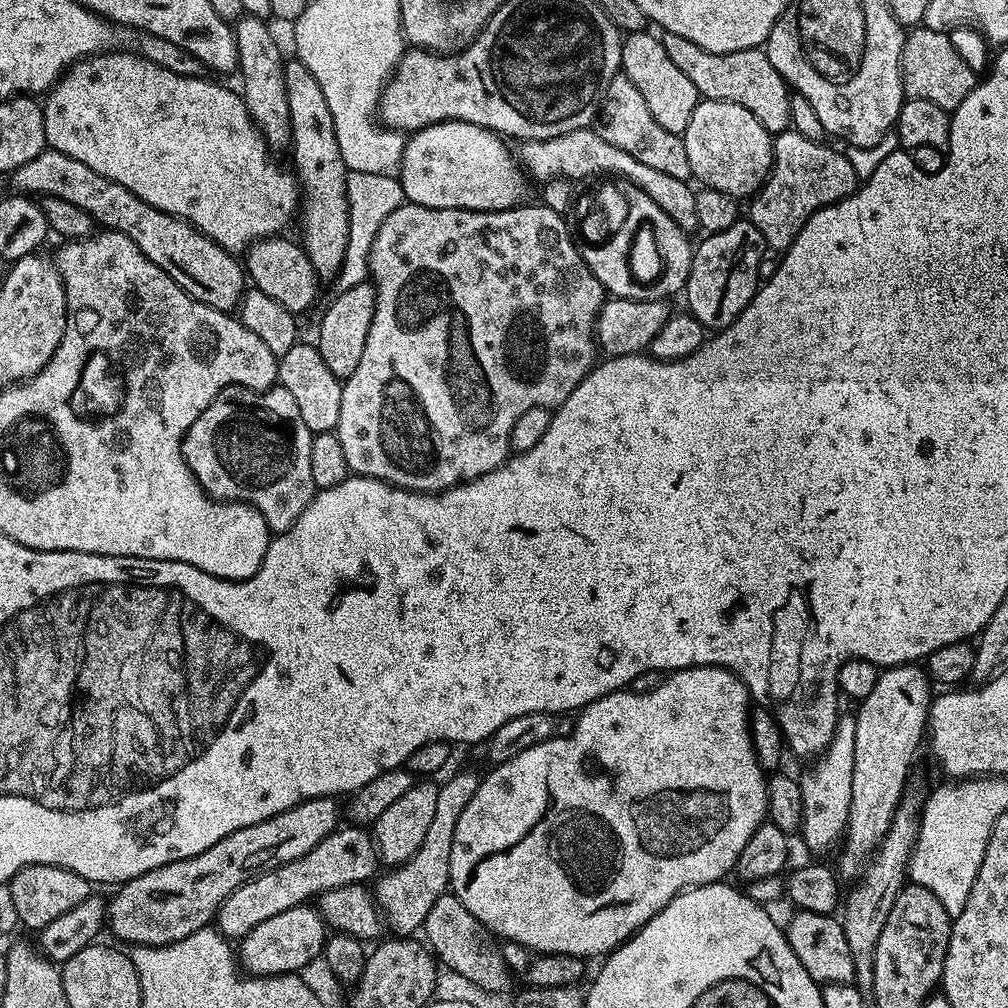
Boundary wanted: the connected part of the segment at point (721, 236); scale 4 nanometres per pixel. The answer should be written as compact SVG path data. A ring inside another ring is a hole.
M747 218L737 220L730 230L714 232L703 239L695 245L688 284L683 290L683 295L688 296L686 308L706 330L729 328L738 314L746 310L761 283L760 255L766 252L766 245L762 234Z

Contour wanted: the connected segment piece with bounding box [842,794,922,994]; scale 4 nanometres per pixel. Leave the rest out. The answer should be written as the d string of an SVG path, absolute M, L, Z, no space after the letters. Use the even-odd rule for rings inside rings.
M905 795L900 805L896 807L894 818L890 822L890 830L882 838L882 842L872 853L872 859L868 861L862 875L855 881L852 893L847 893L842 904L842 923L846 942L850 942L850 954L854 954L854 981L861 992L871 993L874 982L874 956L875 946L878 942L883 926L886 924L887 916L895 904L896 896L906 884L908 874L908 859L918 838L920 829L920 809L922 807L921 797Z

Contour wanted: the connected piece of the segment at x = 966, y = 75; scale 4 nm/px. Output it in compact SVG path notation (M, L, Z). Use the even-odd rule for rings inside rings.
M916 26L904 37L900 73L904 94L909 100L929 100L938 106L954 110L974 91L978 75L964 61L964 56L952 45L953 37L947 32Z

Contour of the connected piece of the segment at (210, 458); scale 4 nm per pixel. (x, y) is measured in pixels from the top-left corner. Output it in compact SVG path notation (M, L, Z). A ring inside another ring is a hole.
M231 384L217 394L214 402L210 402L210 406L206 406L206 410L198 414L198 418L194 418L194 426L186 430L180 445L186 466L190 466L194 478L204 492L217 502L254 506L260 511L262 518L266 518L269 529L279 534L290 530L290 526L298 522L302 510L306 510L318 491L314 477L310 475L310 446L313 435L306 422L302 422L302 414L294 403L290 390L273 386L264 392L255 392Z

